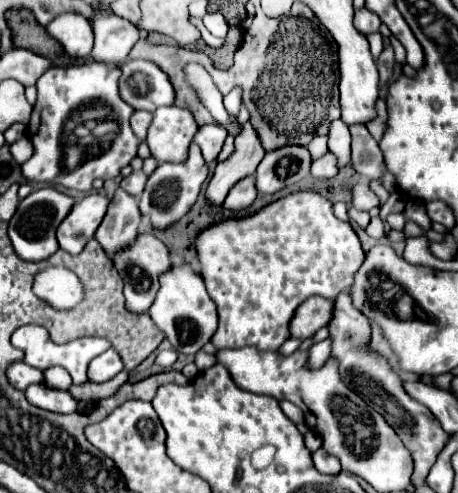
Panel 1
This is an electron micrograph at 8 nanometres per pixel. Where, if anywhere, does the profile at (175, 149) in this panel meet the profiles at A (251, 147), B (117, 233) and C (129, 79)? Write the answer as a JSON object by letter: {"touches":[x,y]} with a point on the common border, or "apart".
{"A":"apart","B":"apart","C":{"touches":[162,106]}}

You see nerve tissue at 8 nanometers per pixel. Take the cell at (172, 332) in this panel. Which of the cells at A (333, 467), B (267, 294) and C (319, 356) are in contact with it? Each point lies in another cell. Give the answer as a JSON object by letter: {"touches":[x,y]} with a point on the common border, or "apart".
{"A":"apart","B":{"touches":[213,302]},"C":"apart"}

